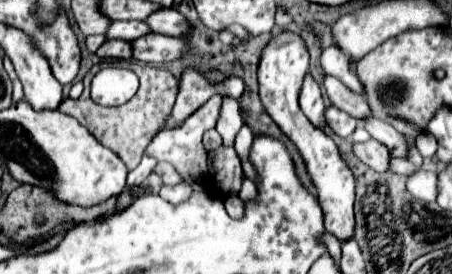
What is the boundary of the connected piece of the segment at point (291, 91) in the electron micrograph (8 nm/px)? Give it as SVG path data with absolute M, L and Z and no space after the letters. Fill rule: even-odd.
M280 33L276 35L262 51L260 67L258 67L258 81L260 81L260 99L266 107L272 121L280 127L280 131L294 143L298 153L306 163L306 173L316 187L318 201L322 203L326 231L336 235L340 241L346 241L354 233L354 175L342 161L338 147L334 145L332 137L324 131L316 129L308 119L302 115L298 105L298 95L302 87L302 79L308 73L308 51L300 35L296 33Z

